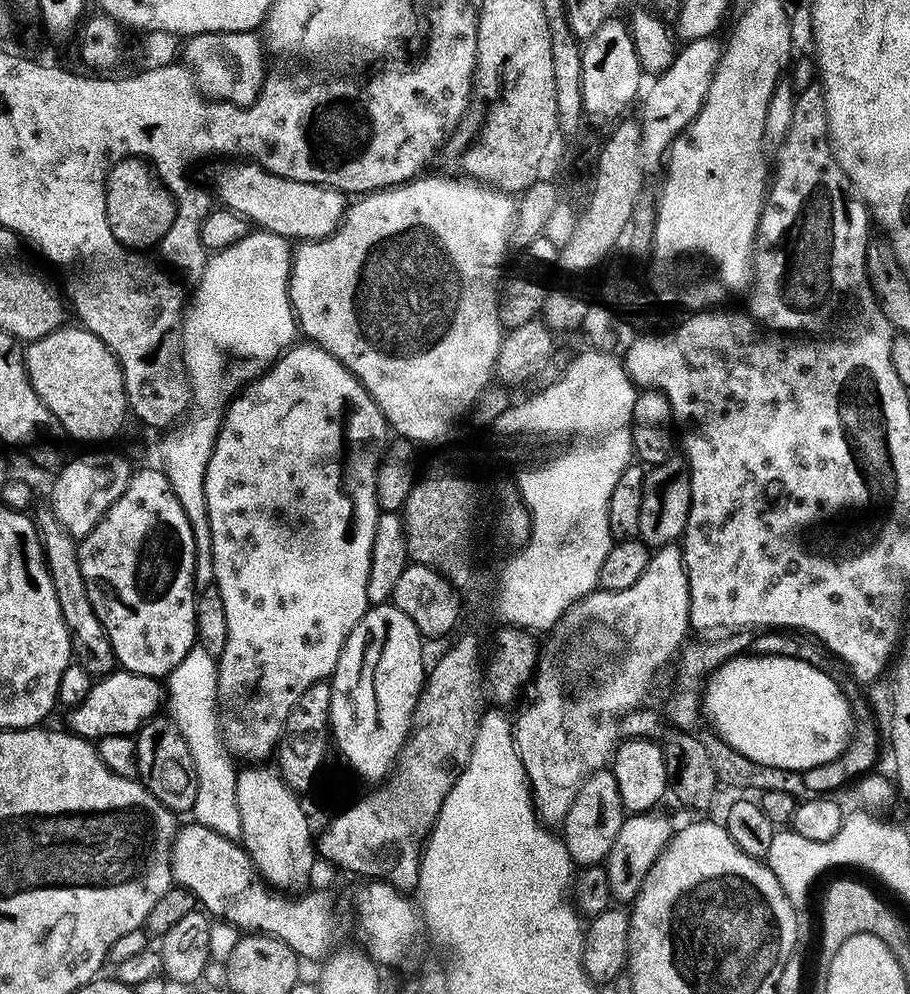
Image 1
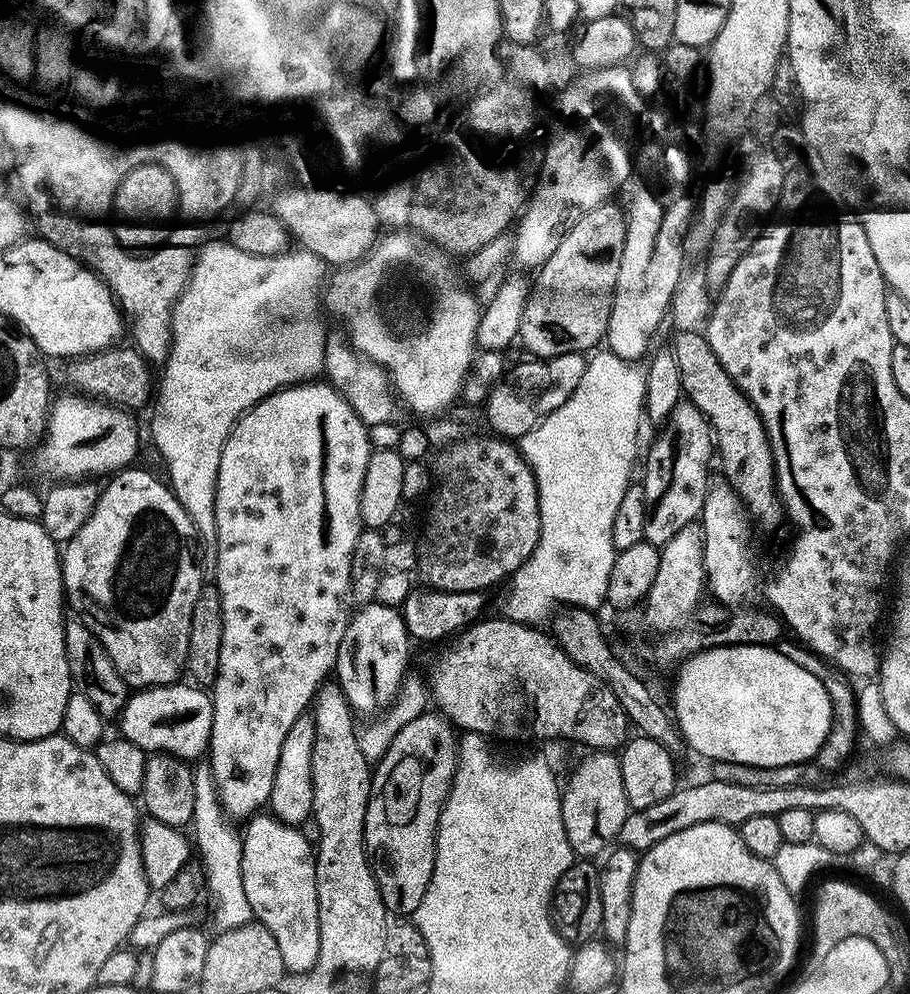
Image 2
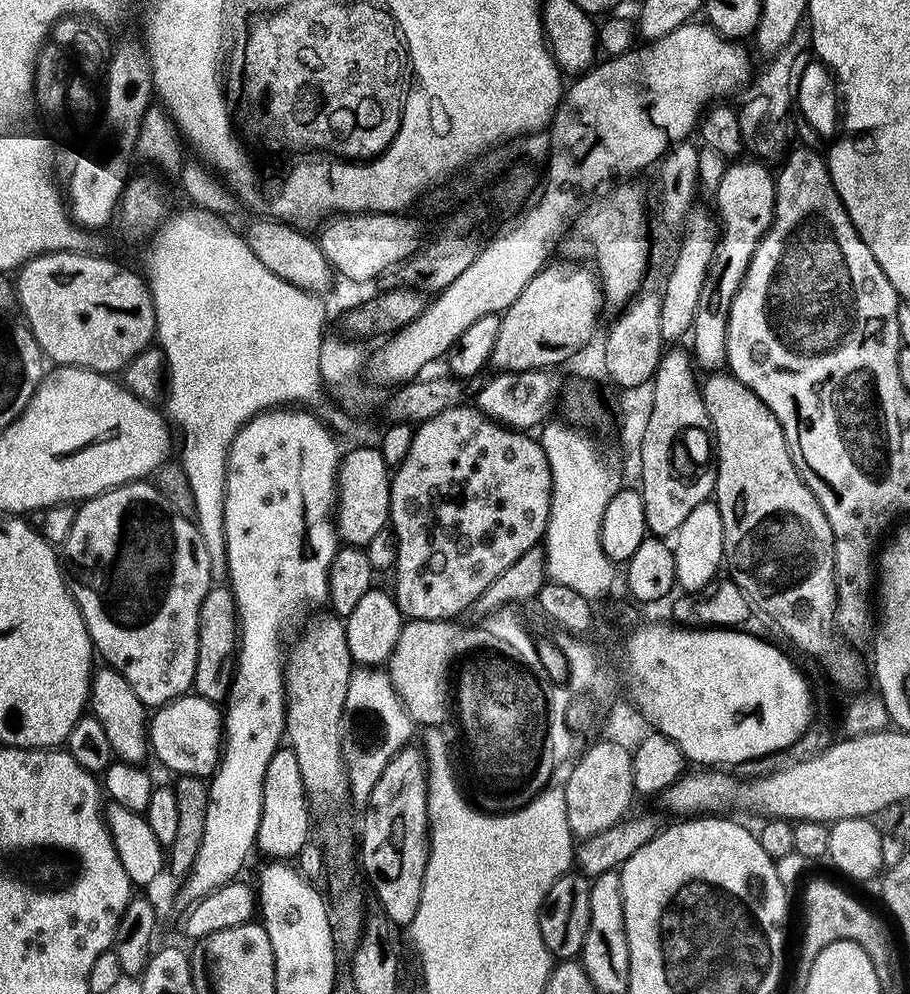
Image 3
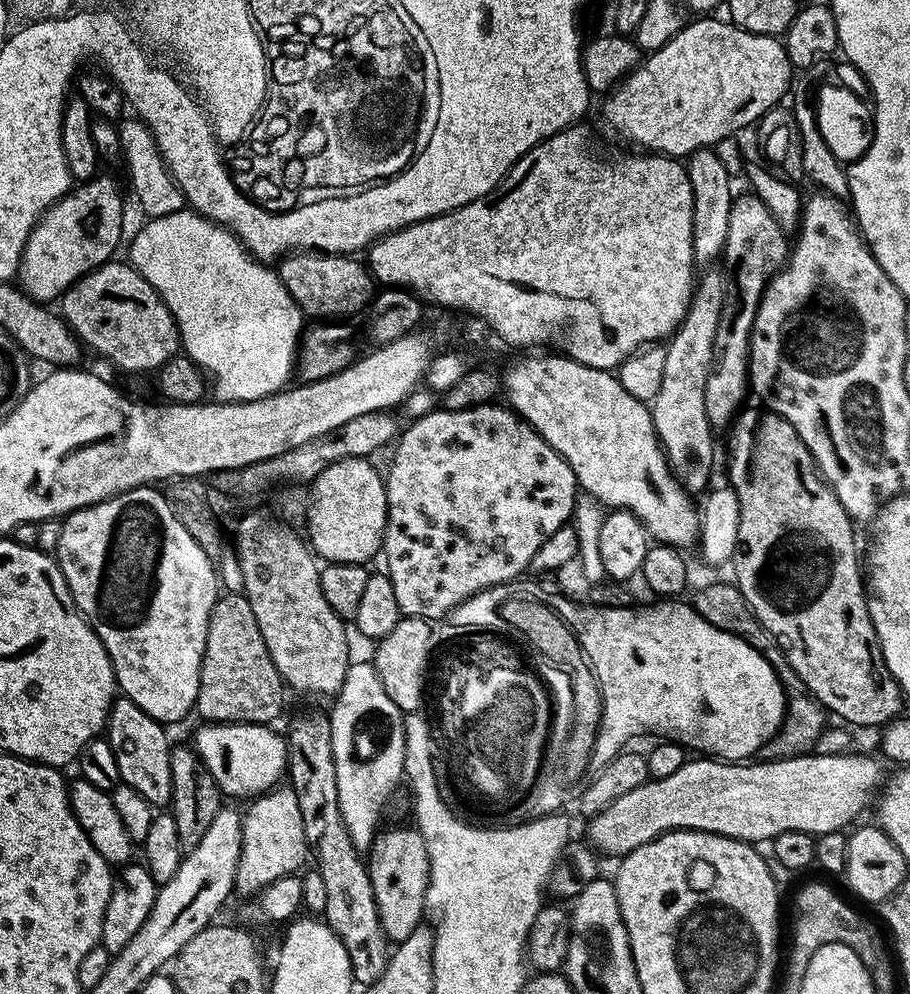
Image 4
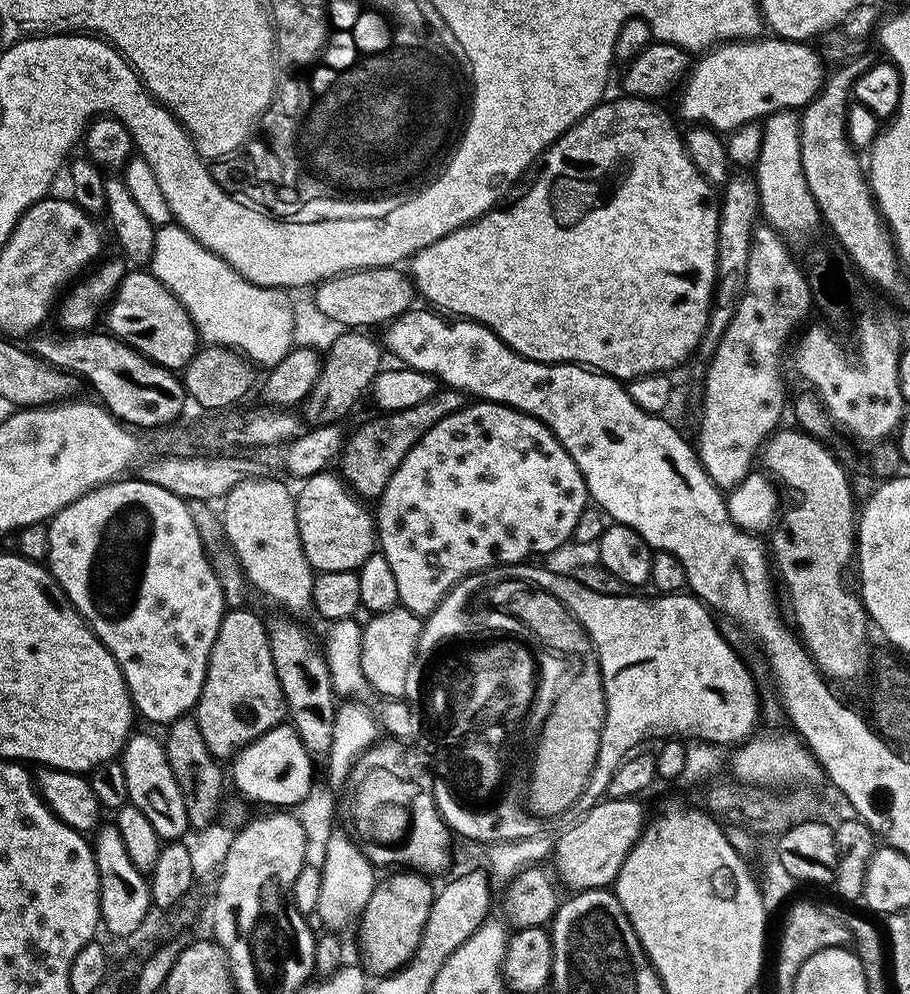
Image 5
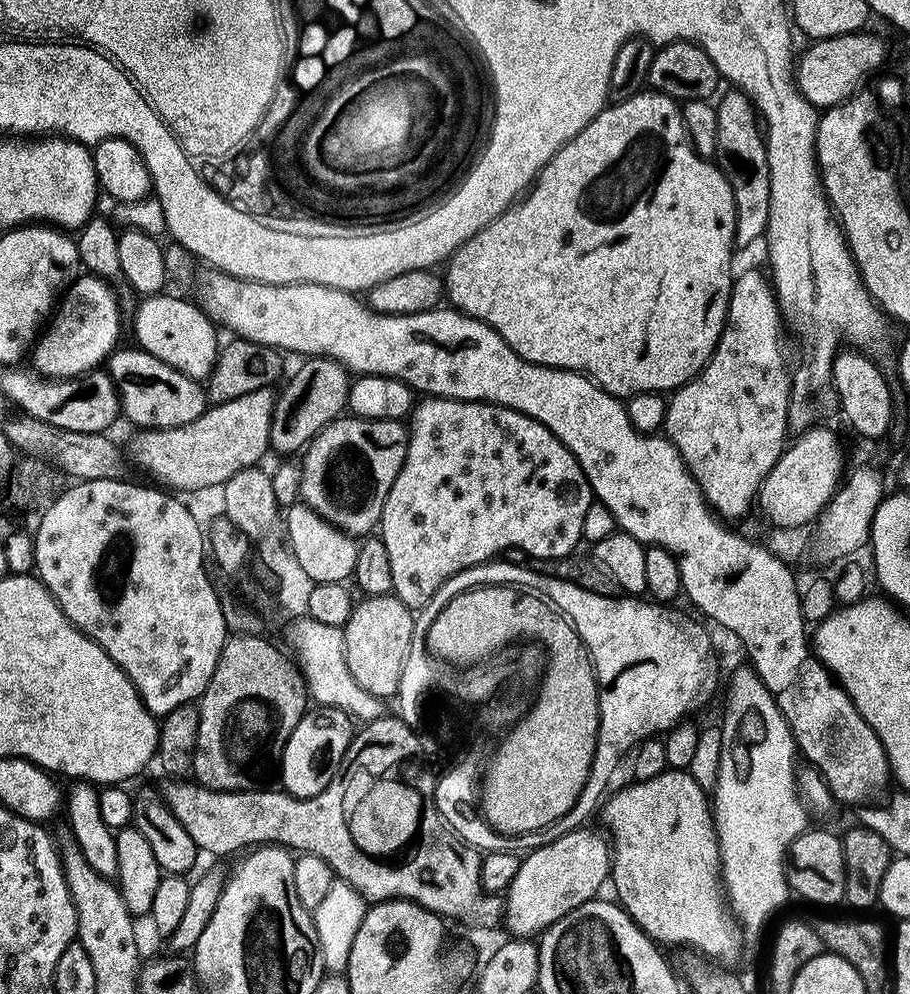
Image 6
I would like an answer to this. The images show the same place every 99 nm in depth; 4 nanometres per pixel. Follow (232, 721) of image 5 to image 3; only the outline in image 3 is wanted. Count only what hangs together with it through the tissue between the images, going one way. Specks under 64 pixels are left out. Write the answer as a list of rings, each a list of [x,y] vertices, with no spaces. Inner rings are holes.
[[[213,586],[202,600],[198,620],[198,662],[192,683],[195,695],[213,702],[227,701],[232,691],[234,665],[238,655],[238,617],[231,587]]]

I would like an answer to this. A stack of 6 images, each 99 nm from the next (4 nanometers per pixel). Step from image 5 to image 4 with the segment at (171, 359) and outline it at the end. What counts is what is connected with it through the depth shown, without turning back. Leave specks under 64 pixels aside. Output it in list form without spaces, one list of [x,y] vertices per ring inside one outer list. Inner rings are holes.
[[[107,262],[72,284],[59,301],[59,315],[85,349],[93,348],[124,372],[152,372],[181,351],[180,331],[162,299],[131,263]]]

